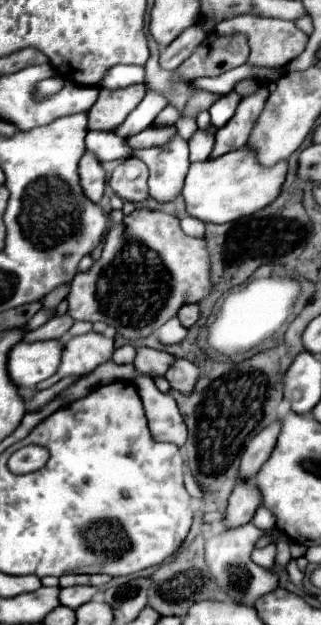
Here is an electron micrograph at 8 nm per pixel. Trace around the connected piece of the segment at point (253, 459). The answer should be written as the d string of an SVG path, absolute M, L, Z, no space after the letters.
M273 423L271 427L263 429L245 449L241 457L241 467L239 467L239 481L251 481L255 473L261 469L261 465L269 459L271 451L275 449L277 435L279 435L279 423Z

